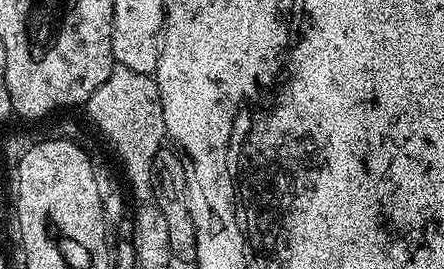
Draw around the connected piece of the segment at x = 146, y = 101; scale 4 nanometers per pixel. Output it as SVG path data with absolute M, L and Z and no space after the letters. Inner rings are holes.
M113 67L110 78L106 78L106 82L102 82L102 86L98 86L94 94L90 94L88 101L92 103L92 114L99 120L100 127L108 132L108 136L116 141L117 148L123 152L134 185L131 195L138 198L137 201L147 201L152 194L154 158L166 140L162 98L155 75Z

